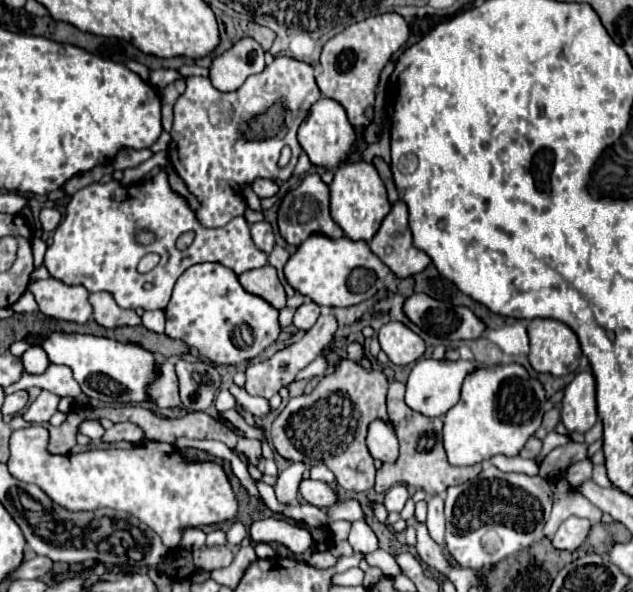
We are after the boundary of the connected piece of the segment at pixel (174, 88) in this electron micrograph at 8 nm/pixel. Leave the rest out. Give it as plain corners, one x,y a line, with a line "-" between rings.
180,77
174,83
170,83
166,89
162,89
162,127
164,131
172,129
172,107
176,103
176,99
184,93
186,89
186,79

